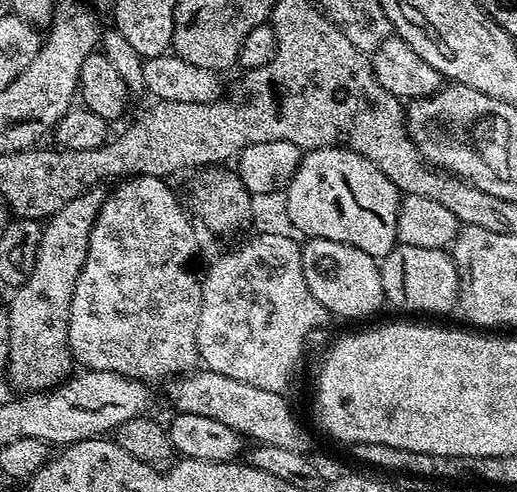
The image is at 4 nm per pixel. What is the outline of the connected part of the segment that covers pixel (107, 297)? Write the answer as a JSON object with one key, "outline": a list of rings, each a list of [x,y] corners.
{"outline":[[[122,180],[117,183],[118,186],[115,190],[111,189],[106,196],[106,203],[100,208],[100,212],[96,216],[96,224],[92,228],[92,236],[90,237],[90,247],[88,248],[88,256],[86,257],[86,263],[82,269],[82,275],[76,280],[76,292],[72,292],[72,308],[70,309],[70,323],[68,324],[68,340],[70,341],[70,352],[75,363],[78,362],[79,367],[86,370],[99,370],[100,372],[112,372],[113,374],[119,374],[125,378],[132,378],[135,380],[143,380],[147,378],[148,381],[154,382],[157,378],[170,378],[169,380],[177,379],[179,376],[186,376],[191,373],[199,365],[200,359],[198,357],[198,321],[200,320],[200,308],[202,307],[202,283],[199,275],[194,275],[190,271],[190,261],[194,258],[194,253],[198,250],[198,238],[194,235],[195,223],[192,221],[191,215],[178,203],[178,198],[165,186],[165,181],[162,180]]]}

